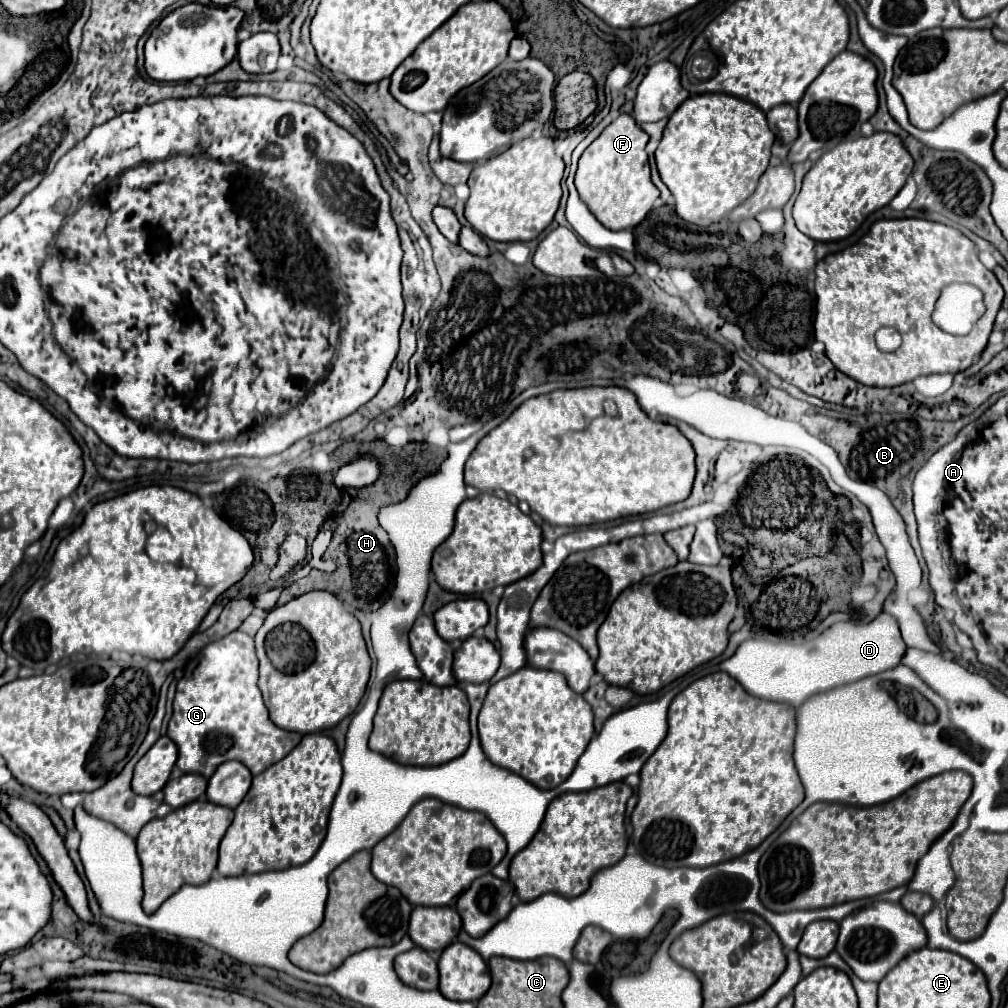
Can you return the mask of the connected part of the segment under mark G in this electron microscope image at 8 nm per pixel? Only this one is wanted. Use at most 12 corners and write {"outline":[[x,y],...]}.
{"outline":[[252,613],[186,663],[168,737],[176,767],[252,775],[300,733],[262,701]]}

